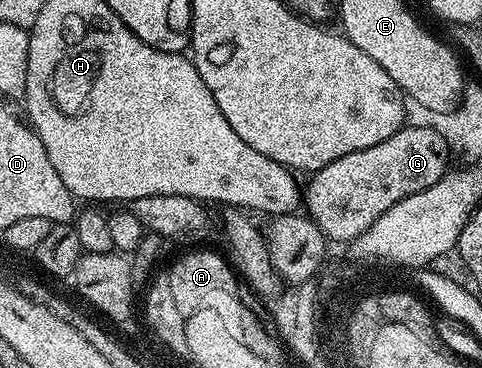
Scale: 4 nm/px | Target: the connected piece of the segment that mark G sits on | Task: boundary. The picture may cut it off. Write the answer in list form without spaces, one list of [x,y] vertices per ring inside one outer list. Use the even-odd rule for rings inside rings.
[[[407,125],[389,135],[385,143],[341,155],[341,159],[324,169],[314,170],[310,174],[311,182],[305,185],[306,216],[332,242],[351,243],[399,200],[425,191],[446,175],[449,170],[447,155],[447,143],[437,131]]]

